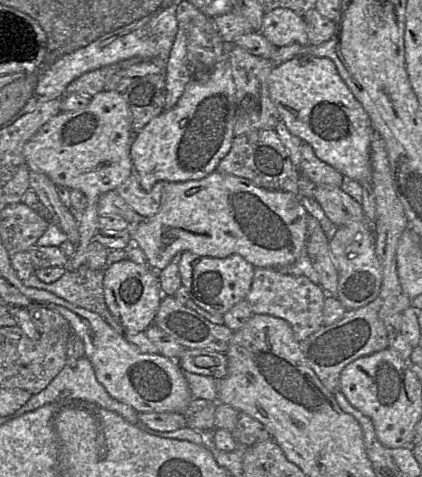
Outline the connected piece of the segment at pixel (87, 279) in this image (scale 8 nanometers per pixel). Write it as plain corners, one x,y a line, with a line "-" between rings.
83,265
76,271
66,271
53,283
44,283
35,274
22,283
26,287
48,291
77,307
98,314
116,332
125,335
126,332
114,321
108,311
104,298
103,278
104,270
92,270

